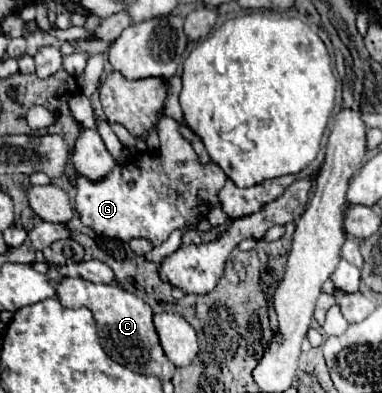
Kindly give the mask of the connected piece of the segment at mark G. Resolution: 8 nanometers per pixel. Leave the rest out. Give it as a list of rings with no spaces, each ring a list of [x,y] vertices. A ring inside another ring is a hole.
[[[161,117],[159,149],[131,155],[125,163],[117,163],[111,173],[99,181],[91,181],[83,175],[77,179],[75,211],[83,225],[95,233],[131,241],[147,239],[155,247],[161,245],[175,229],[195,231],[197,223],[207,217],[211,207],[219,207],[217,193],[225,185],[227,177],[215,163],[201,163],[191,143],[177,131],[177,121]],[[175,171],[175,173],[173,173]]]

